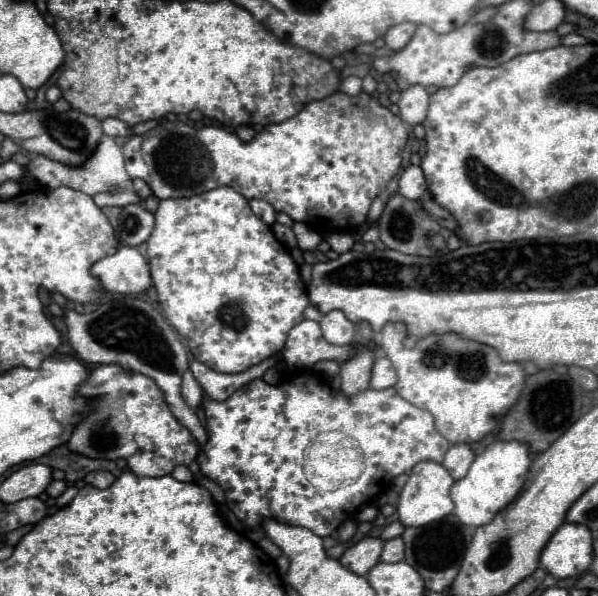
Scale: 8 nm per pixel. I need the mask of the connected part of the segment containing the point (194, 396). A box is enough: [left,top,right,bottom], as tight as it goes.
[183,370,203,410]

